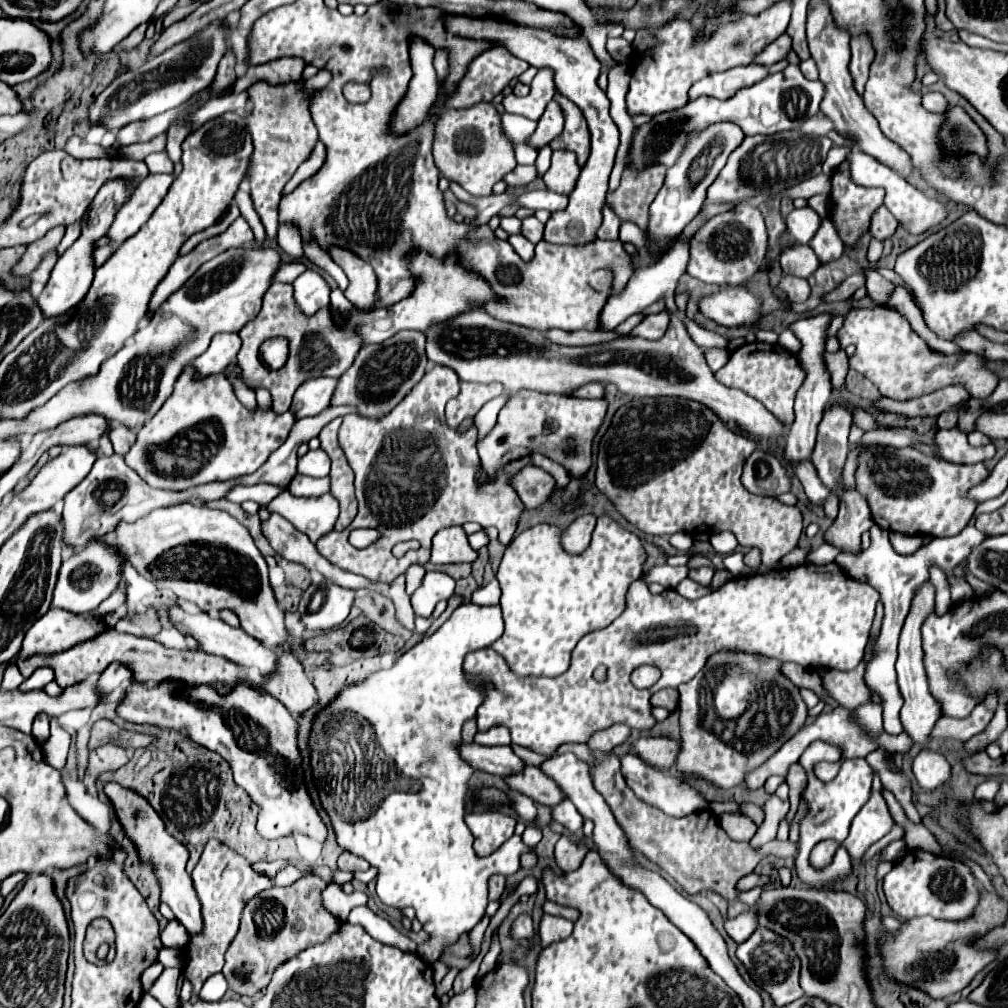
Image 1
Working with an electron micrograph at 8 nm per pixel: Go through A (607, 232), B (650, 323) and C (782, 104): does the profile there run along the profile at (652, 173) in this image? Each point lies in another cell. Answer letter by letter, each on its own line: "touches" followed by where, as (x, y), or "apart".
A: touches (613, 210)
B: apart
C: touches (647, 167)

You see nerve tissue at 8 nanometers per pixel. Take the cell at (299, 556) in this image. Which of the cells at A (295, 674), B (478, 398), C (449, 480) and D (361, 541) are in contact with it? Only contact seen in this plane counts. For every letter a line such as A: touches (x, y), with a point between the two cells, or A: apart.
A: apart
B: apart
C: touches (340, 567)
D: apart

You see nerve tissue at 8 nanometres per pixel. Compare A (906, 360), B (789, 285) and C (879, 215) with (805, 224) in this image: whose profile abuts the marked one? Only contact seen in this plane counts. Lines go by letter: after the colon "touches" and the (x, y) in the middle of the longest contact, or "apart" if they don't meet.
A: apart
B: apart
C: apart

